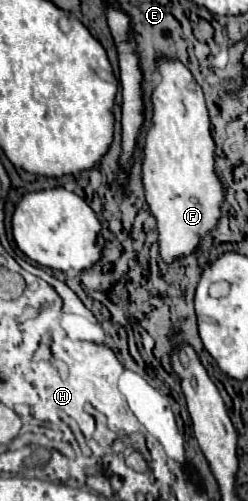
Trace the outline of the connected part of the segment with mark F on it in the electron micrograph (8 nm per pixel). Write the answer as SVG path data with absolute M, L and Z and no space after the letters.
M158 59L156 65L162 79L152 93L154 117L146 135L142 181L146 203L158 223L160 257L164 263L174 263L192 255L200 239L216 229L222 215L224 191L214 171L216 143L210 133L208 107L200 85L180 61Z

